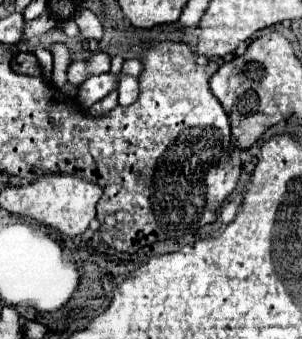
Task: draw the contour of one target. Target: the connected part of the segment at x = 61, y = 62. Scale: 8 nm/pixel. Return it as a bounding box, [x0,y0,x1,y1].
[51,44,71,88]

